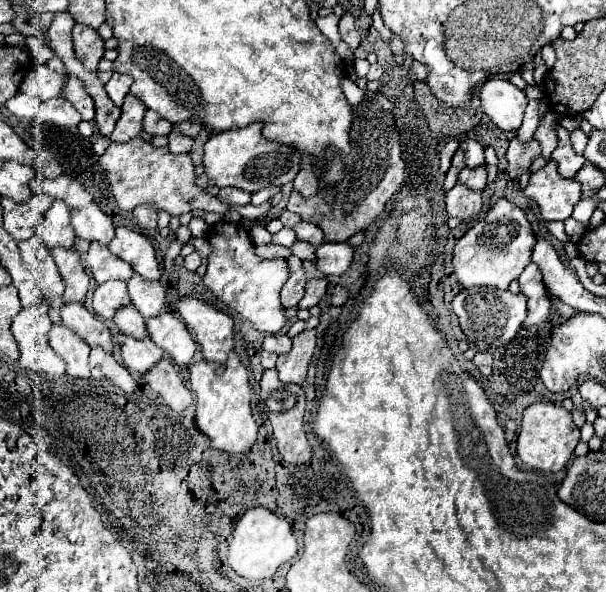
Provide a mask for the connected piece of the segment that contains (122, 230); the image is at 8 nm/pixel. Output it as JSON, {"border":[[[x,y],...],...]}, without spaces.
{"border":[[[118,227],[116,237],[110,241],[108,249],[122,261],[130,263],[132,269],[138,275],[142,275],[144,279],[160,281],[162,273],[160,273],[160,265],[156,261],[156,253],[144,235],[132,231],[132,229],[126,229],[126,227]]]}

